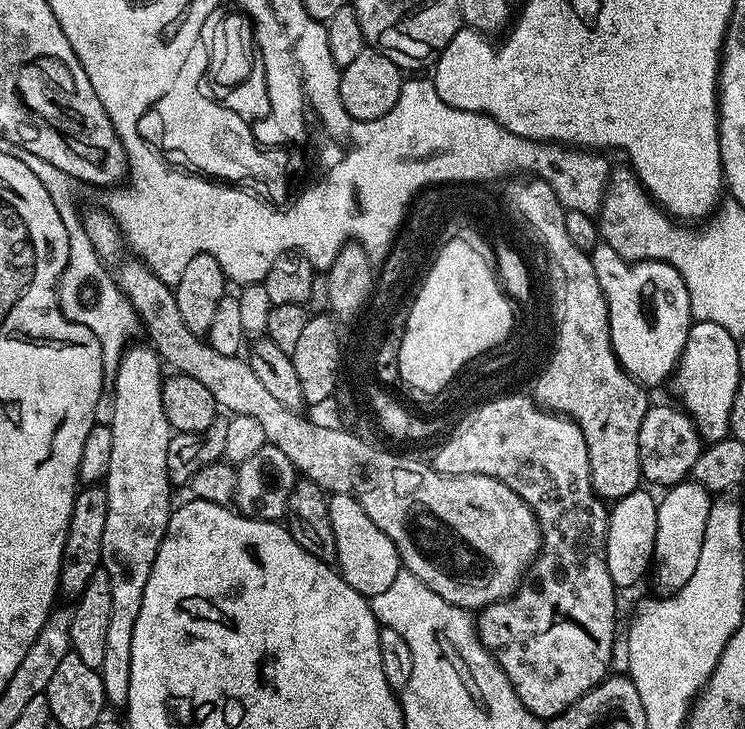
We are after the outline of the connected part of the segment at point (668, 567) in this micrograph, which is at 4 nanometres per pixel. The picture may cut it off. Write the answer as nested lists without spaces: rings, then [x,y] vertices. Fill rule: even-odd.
[[[688,478],[671,485],[657,503],[658,527],[650,565],[650,580],[657,597],[672,596],[690,580],[698,566],[698,554],[705,541],[706,523],[713,495],[700,483]]]

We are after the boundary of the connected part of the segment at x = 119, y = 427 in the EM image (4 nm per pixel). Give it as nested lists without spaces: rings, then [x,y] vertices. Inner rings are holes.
[[[141,342],[135,346],[129,347],[125,351],[124,357],[120,359],[119,366],[110,380],[110,388],[112,392],[112,420],[110,419],[110,427],[114,434],[114,447],[110,453],[110,470],[106,477],[106,487],[108,489],[108,509],[106,510],[106,530],[102,530],[102,554],[100,555],[100,567],[106,570],[106,574],[110,574],[111,587],[111,609],[110,609],[110,627],[106,630],[106,655],[102,658],[102,666],[98,669],[102,682],[104,683],[104,699],[109,705],[112,704],[116,708],[123,709],[128,703],[128,695],[130,694],[130,646],[134,642],[134,622],[138,622],[138,610],[142,610],[142,594],[146,594],[146,582],[150,582],[150,570],[154,566],[154,558],[158,554],[158,546],[164,541],[164,535],[168,529],[168,517],[173,511],[172,492],[170,481],[168,479],[168,471],[166,470],[166,450],[170,446],[173,438],[173,430],[170,422],[164,413],[162,406],[162,386],[164,380],[160,376],[160,368],[162,369],[162,361],[156,354],[156,349],[147,343]]]

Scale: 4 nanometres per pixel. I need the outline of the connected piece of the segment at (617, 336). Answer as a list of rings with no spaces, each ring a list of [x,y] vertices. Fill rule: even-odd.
[[[598,246],[591,252],[594,274],[598,278],[598,286],[602,286],[604,296],[608,300],[608,317],[610,318],[610,338],[612,349],[624,373],[638,381],[641,386],[660,384],[669,379],[680,363],[680,355],[686,346],[688,329],[692,320],[692,311],[688,305],[688,291],[674,266],[662,264],[658,260],[641,260],[625,262],[613,248]],[[632,308],[632,320],[628,320],[627,312]],[[644,312],[652,321],[644,320]]]

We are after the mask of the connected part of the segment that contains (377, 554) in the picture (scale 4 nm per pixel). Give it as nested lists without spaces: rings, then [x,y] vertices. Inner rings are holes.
[[[332,494],[328,497],[328,505],[330,526],[334,526],[335,567],[340,577],[354,586],[358,594],[369,598],[382,594],[382,590],[388,589],[402,571],[400,555],[394,542],[390,542],[390,538],[386,538],[386,534],[382,534],[374,522],[370,522],[370,514],[366,514],[366,510],[362,510],[354,498],[346,494]]]

